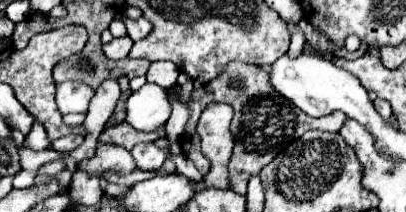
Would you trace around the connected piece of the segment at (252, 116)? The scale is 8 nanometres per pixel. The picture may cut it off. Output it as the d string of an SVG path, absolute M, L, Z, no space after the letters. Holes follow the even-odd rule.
M231 61L227 65L227 69L223 73L219 73L217 79L203 85L201 93L205 95L205 99L209 103L223 101L235 109L235 117L233 117L235 149L233 149L233 157L231 157L231 187L233 187L233 191L237 191L241 195L247 193L249 177L257 175L271 159L277 157L277 153L281 153L291 141L301 137L305 131L309 131L313 127L319 131L339 131L347 121L347 115L339 113L339 111L313 121L311 117L301 113L301 109L295 109L295 105L285 101L285 97L279 97L279 93L275 93L275 89L271 89L271 85L267 85L267 71L263 71L259 65L241 63L241 61ZM233 77L235 79L239 77L243 81L243 87L245 87L243 91L229 85L229 81Z

